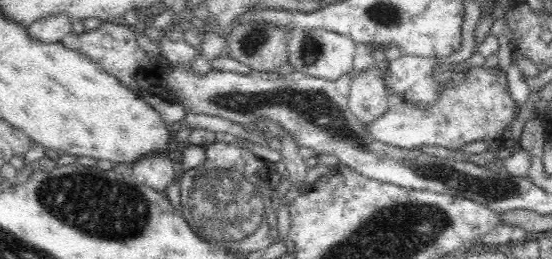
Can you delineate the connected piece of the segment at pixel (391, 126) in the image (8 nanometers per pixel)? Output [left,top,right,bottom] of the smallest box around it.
[363,67,515,150]

